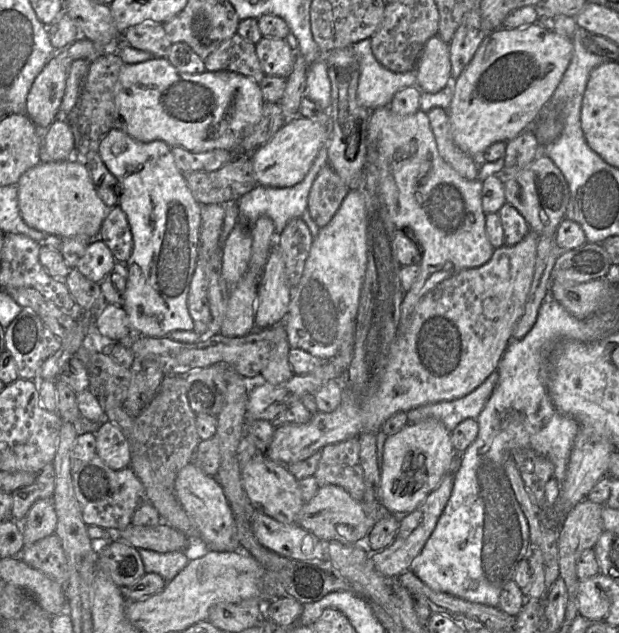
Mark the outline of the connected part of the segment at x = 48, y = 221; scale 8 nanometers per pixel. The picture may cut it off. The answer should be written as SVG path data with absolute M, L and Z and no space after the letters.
M80 159L40 161L21 175L16 186L20 215L30 227L60 238L99 238L103 220L109 209L98 196L91 175Z

